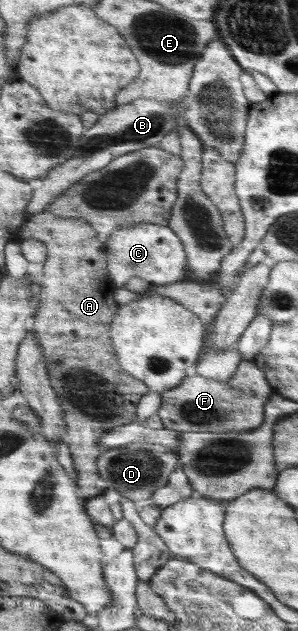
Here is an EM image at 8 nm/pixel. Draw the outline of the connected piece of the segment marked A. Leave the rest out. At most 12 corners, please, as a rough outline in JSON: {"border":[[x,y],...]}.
{"border":[[42,211],[17,239],[46,244],[42,351],[82,501],[102,495],[102,433],[149,393],[108,337],[118,303],[104,240]]}

